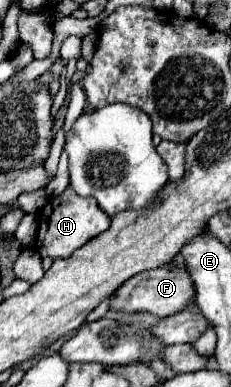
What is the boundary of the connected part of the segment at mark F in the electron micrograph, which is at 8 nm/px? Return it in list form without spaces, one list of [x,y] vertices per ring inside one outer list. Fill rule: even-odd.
[[[170,264],[170,266],[146,270],[124,282],[114,294],[112,308],[124,312],[152,312],[160,318],[166,318],[170,314],[182,312],[184,308],[190,306],[190,302],[194,302],[194,282],[190,282],[190,272],[186,270],[186,266]]]

